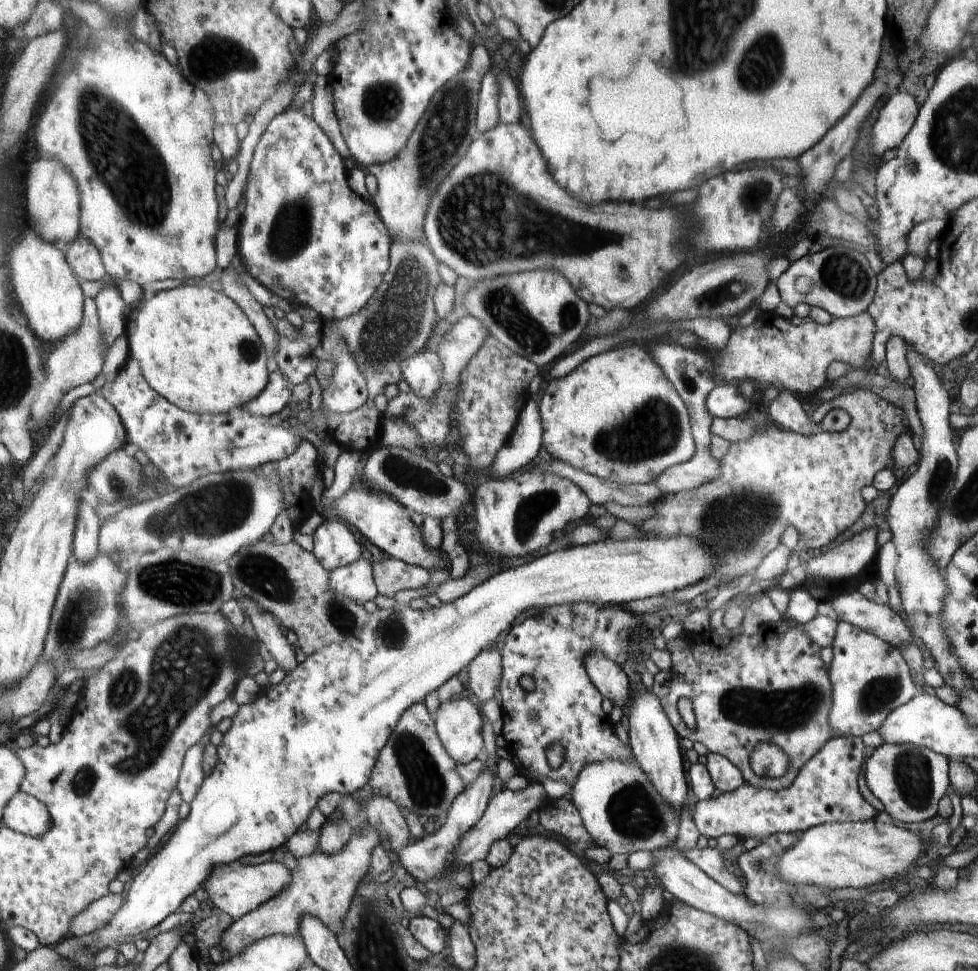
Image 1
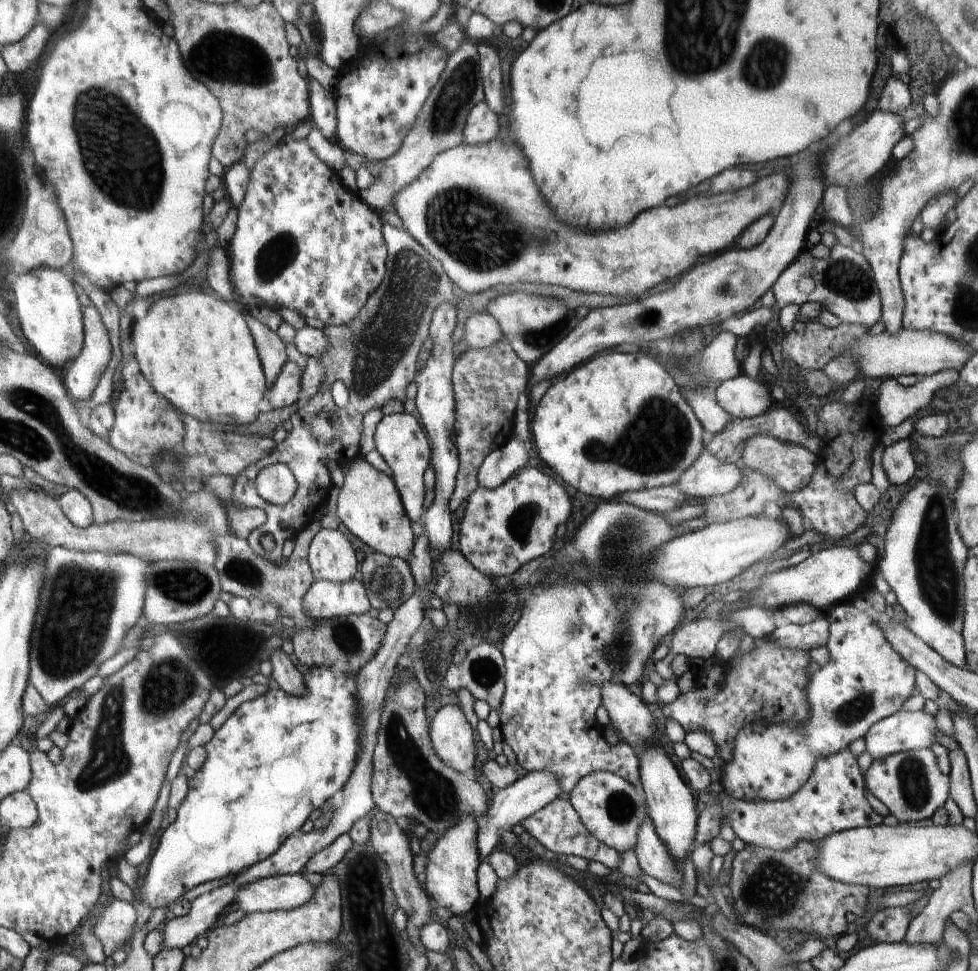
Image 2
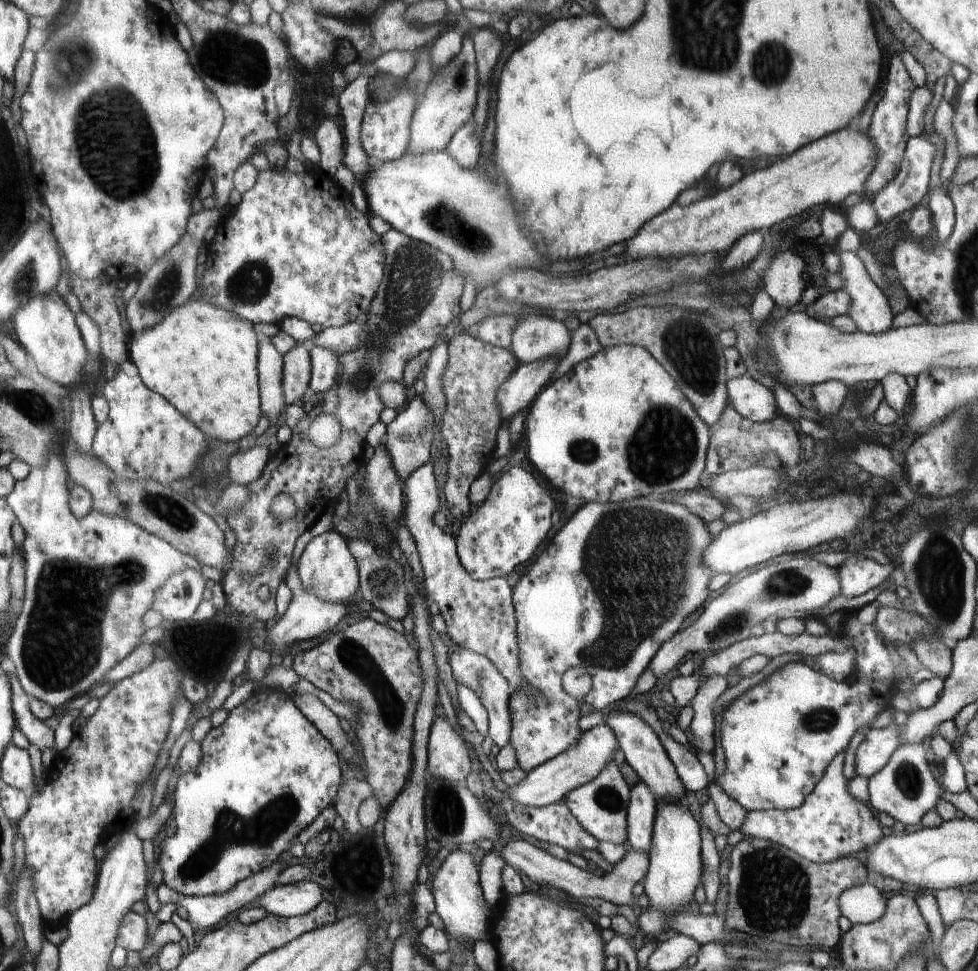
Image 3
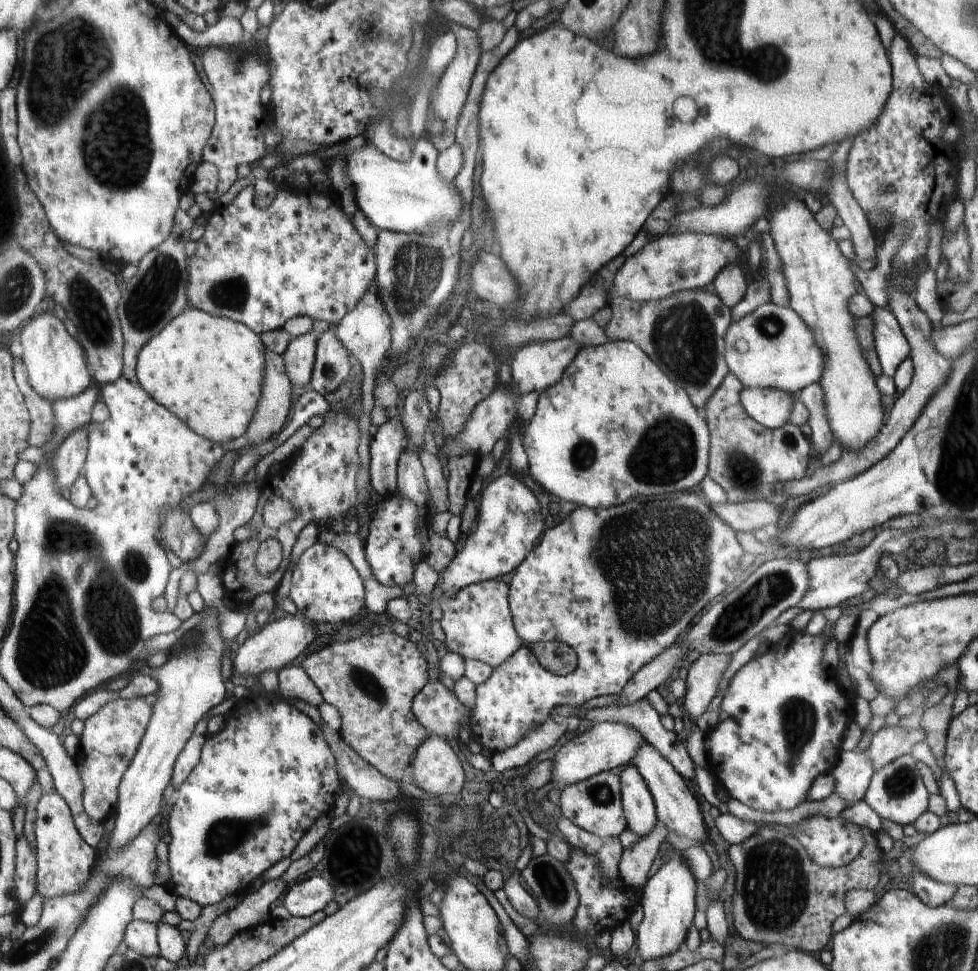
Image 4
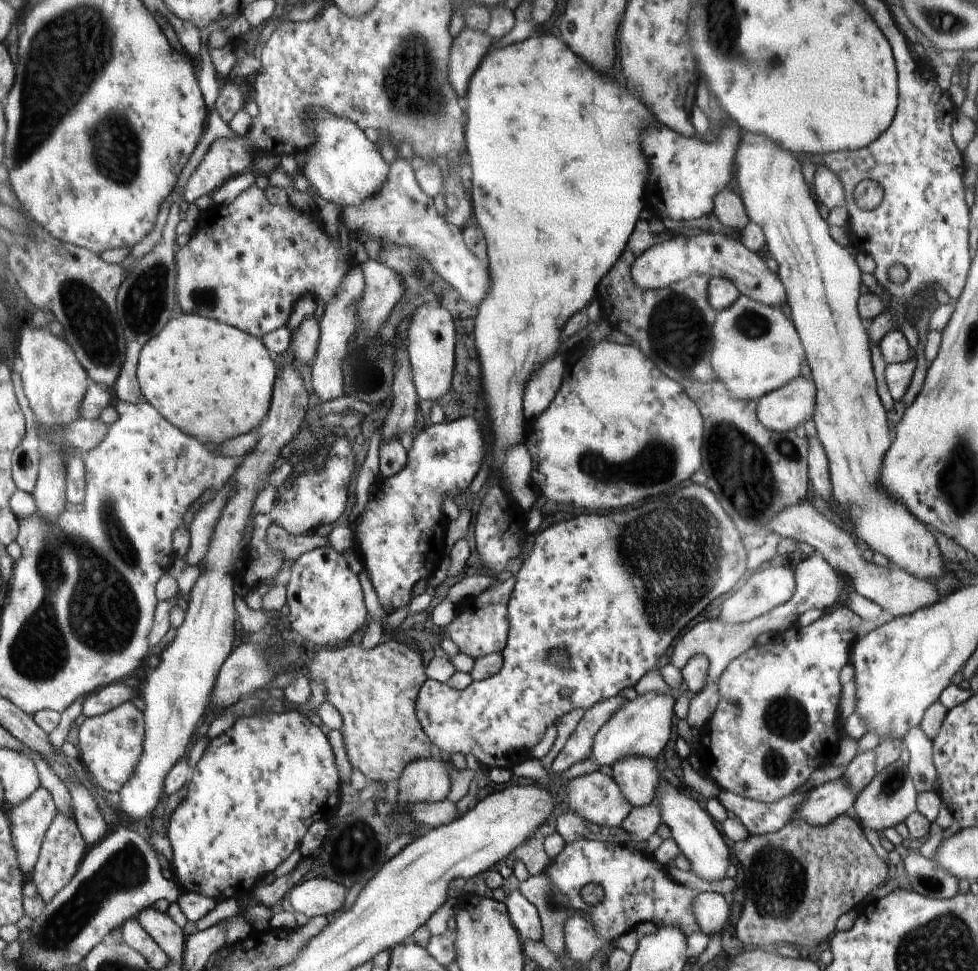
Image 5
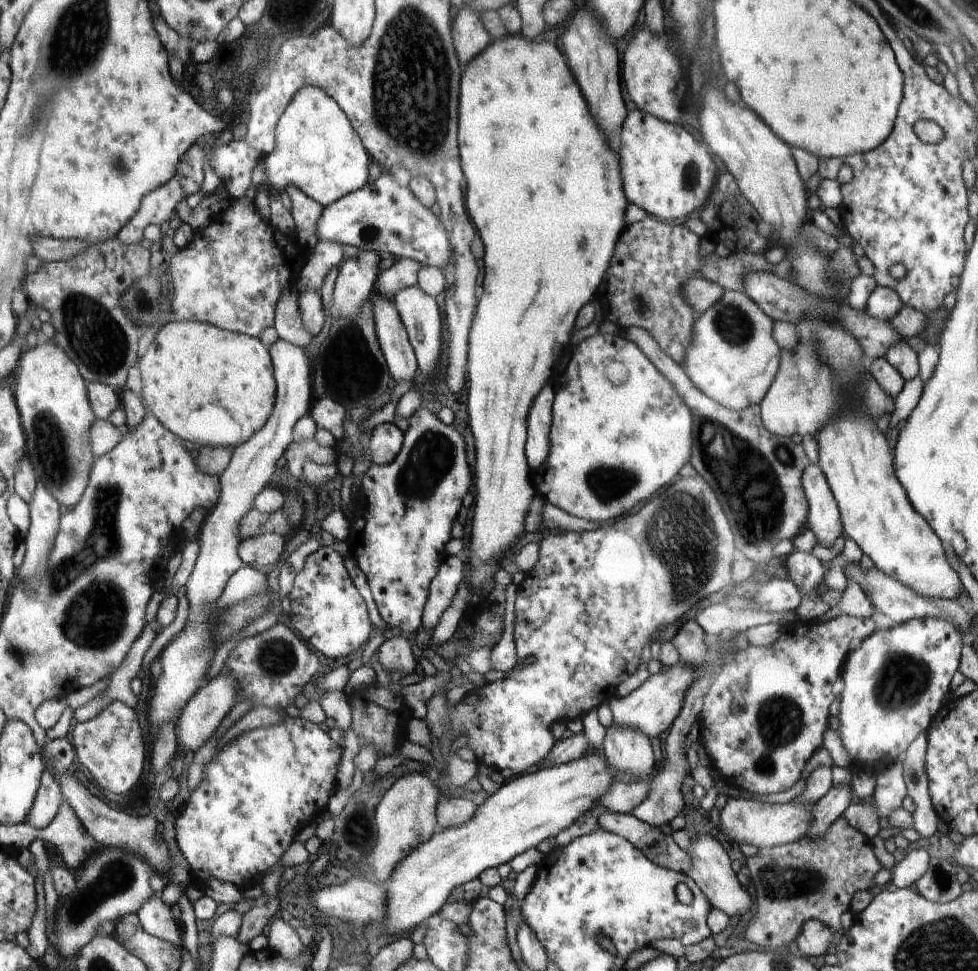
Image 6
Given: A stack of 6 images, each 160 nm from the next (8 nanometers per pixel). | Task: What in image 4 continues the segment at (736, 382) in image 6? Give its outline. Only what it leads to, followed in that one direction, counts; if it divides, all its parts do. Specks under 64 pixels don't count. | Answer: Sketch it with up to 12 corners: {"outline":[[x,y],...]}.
{"outline":[[790,305],[736,319],[727,366],[743,389],[822,381],[826,352]]}

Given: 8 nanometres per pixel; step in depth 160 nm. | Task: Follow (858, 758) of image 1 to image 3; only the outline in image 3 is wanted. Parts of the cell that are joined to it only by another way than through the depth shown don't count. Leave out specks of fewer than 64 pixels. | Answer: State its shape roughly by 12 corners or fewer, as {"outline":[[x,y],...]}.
{"outline":[[846,753],[802,806],[749,811],[739,830],[813,863],[879,844],[885,829],[846,791]]}

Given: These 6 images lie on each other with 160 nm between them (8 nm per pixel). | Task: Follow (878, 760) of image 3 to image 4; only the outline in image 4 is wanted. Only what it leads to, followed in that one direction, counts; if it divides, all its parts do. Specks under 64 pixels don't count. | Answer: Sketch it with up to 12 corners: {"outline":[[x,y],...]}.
{"outline":[[865,750],[844,751],[834,792],[856,804],[873,775]]}

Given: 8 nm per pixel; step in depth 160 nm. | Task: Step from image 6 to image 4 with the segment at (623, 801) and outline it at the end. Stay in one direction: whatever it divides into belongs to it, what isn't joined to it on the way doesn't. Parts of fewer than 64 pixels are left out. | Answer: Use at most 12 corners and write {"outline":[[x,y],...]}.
{"outline":[[603,770],[561,790],[560,810],[601,837],[626,832],[621,778]]}

